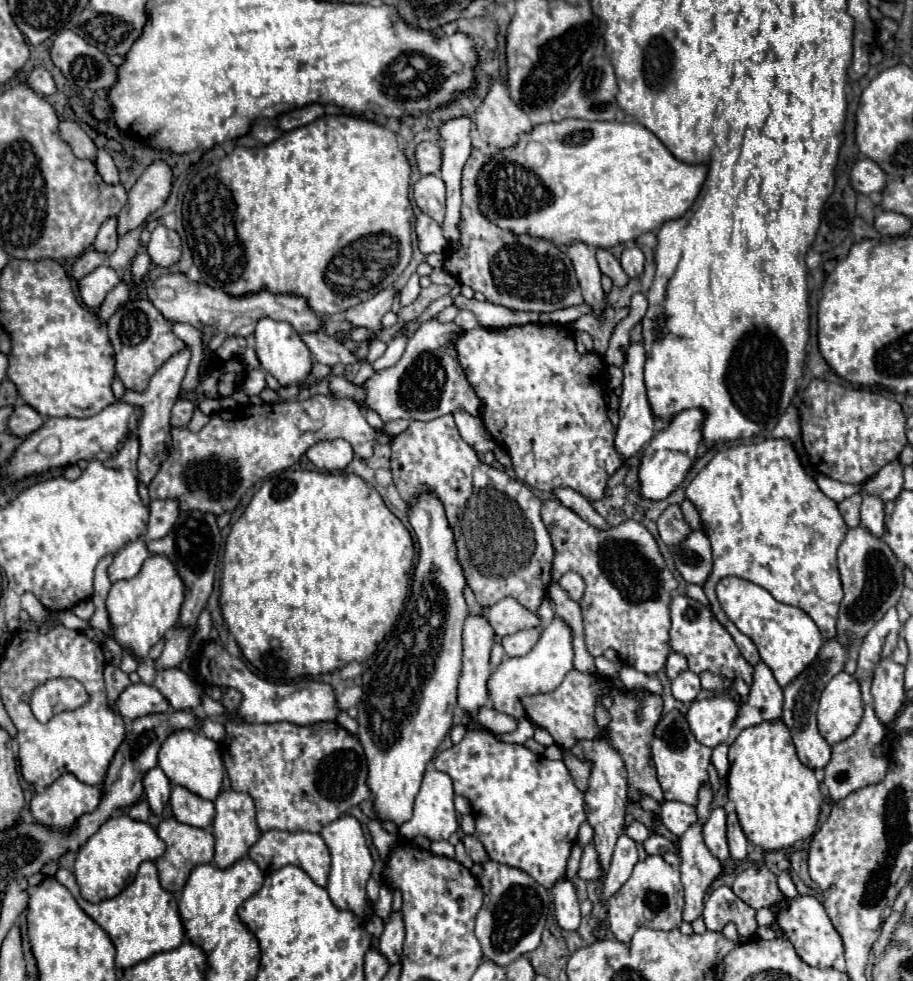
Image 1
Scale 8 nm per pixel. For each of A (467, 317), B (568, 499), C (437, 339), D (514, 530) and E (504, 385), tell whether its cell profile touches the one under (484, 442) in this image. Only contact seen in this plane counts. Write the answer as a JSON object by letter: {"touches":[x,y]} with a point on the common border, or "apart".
{"A":"apart","B":"apart","C":{"touches":[466,411]},"D":{"touches":[462,436]},"E":{"touches":[487,431]}}

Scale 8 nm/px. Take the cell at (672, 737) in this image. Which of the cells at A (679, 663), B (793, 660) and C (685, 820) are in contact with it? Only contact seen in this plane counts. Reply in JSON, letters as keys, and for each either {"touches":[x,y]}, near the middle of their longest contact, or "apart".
{"A":"apart","B":"apart","C":{"touches":[681,801]}}

